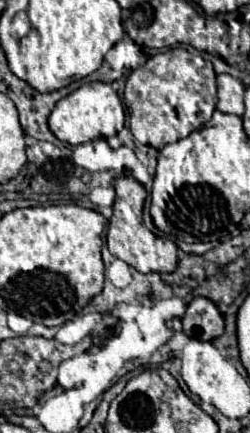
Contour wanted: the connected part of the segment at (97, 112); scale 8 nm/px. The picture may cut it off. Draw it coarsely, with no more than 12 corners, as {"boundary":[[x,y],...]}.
{"boundary":[[86,82],[48,118],[70,146],[124,128],[110,84]]}

